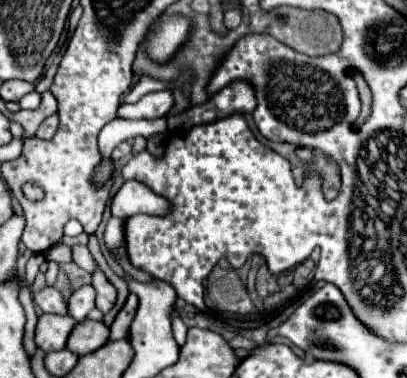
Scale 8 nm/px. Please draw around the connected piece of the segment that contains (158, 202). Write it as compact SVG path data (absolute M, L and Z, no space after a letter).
M138 180L124 182L112 200L112 216L120 220L128 220L136 214L164 216L170 212L170 202L164 196L154 194L154 190L150 190L148 186L142 186L142 182Z

